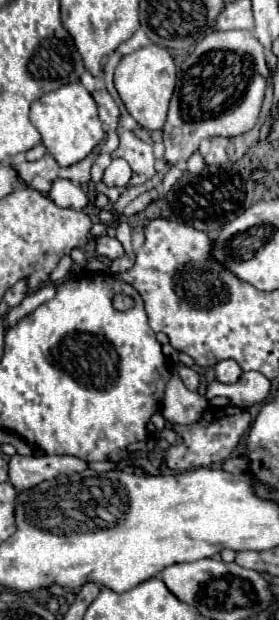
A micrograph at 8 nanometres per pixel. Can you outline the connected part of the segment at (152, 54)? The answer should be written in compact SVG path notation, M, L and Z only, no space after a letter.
M148 45L130 55L124 55L114 73L114 87L124 107L136 119L136 123L146 131L156 131L164 127L174 85L176 85L174 59L164 47L158 47L158 45Z

